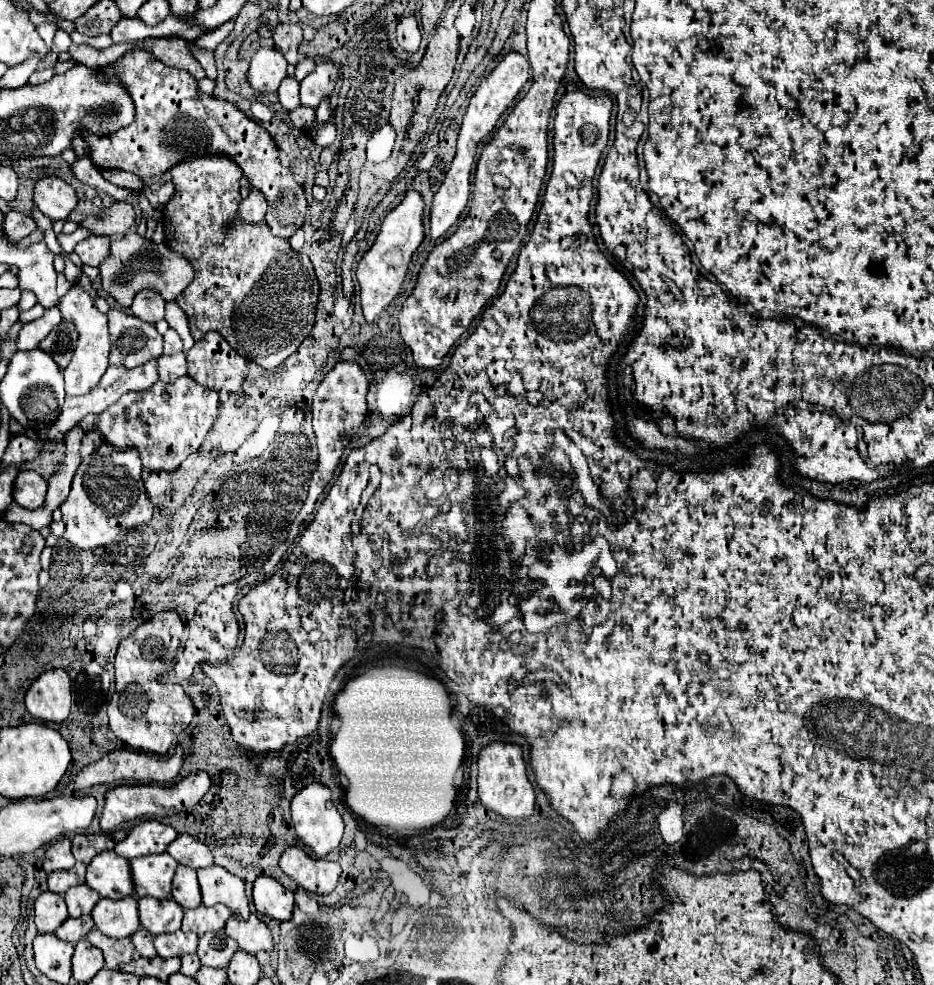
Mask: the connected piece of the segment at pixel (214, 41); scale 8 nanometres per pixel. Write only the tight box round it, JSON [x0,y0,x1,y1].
[195,19,235,51]

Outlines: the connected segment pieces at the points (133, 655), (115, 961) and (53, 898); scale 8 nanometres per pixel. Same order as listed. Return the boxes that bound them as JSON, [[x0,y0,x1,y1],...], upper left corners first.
[[109,611,193,755],[85,929,135,969],[35,891,67,933]]

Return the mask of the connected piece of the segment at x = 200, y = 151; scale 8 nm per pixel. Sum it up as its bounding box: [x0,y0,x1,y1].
[81,51,307,239]

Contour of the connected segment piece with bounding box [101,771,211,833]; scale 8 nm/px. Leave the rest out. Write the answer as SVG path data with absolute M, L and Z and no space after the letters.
M205 771L191 773L171 787L161 787L161 785L119 785L119 787L113 787L105 793L105 809L101 813L101 831L109 833L113 829L117 829L119 823L155 817L159 809L189 811L191 807L195 807L203 799L203 795L209 791L209 787L211 787L211 779Z

